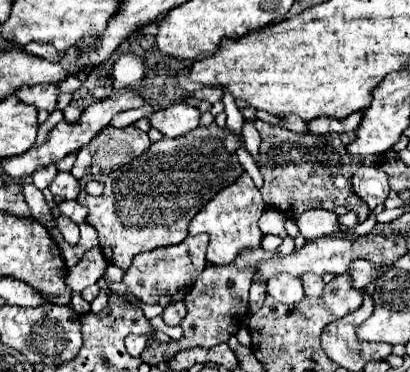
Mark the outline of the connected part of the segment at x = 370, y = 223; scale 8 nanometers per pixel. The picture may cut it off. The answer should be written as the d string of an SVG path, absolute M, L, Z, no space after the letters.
M380 204L376 207L376 209L370 210L370 213L367 219L361 223L356 225L353 228L347 228L344 226L340 226L339 231L342 233L350 233L355 235L364 235L370 233L373 227L376 225L376 218L375 216L384 210L384 204Z

